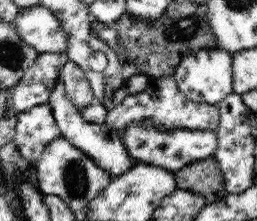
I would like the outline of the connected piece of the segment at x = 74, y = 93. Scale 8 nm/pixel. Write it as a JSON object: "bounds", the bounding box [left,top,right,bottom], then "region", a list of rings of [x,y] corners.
{"bounds":[60,60,95,108],"region":[[[69,60],[61,67],[60,79],[73,105],[84,108],[95,103],[95,96],[83,69]]]}

